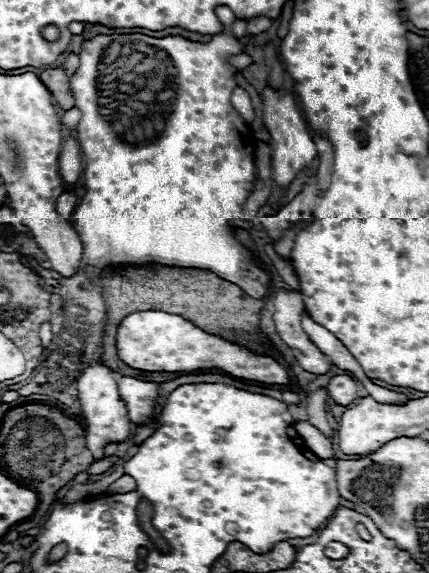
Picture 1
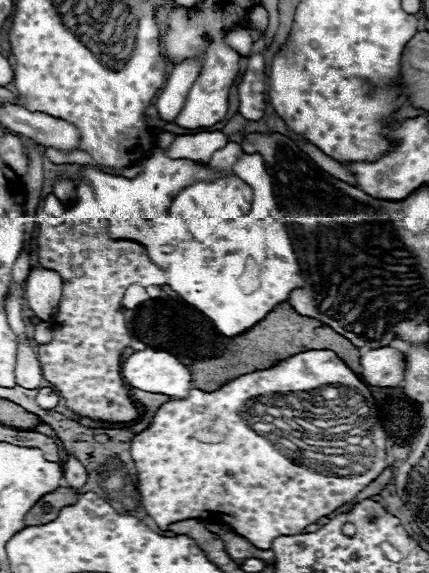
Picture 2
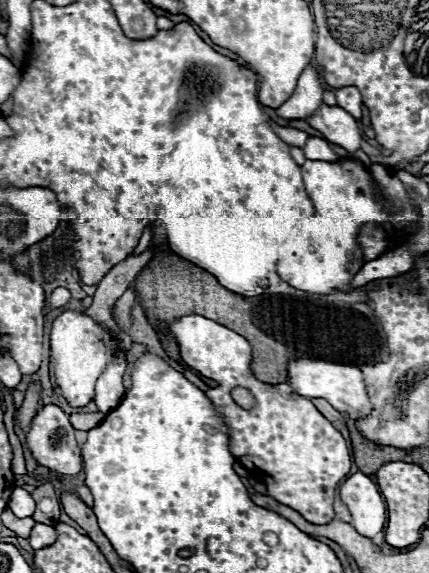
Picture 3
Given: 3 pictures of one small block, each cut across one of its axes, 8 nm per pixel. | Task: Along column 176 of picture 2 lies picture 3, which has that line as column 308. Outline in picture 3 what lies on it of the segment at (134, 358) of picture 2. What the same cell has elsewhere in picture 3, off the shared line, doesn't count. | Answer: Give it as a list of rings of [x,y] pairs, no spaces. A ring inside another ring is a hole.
[[[300,358],[300,360],[290,362],[288,380],[290,380],[290,386],[300,396],[324,398],[338,412],[348,414],[352,420],[366,418],[374,410],[374,406],[368,398],[368,392],[366,392],[364,374],[356,366],[344,366],[344,364],[334,364],[334,362],[326,362],[326,360],[304,360],[304,358]]]

